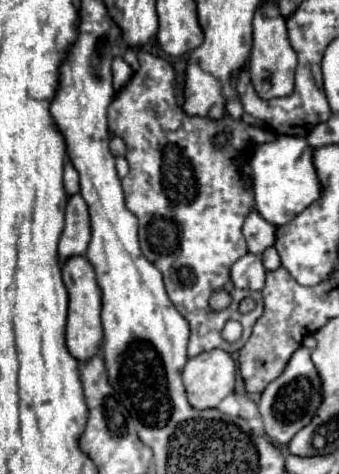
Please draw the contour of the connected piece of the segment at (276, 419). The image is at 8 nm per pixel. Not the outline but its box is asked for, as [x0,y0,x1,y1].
[258,346,322,446]

